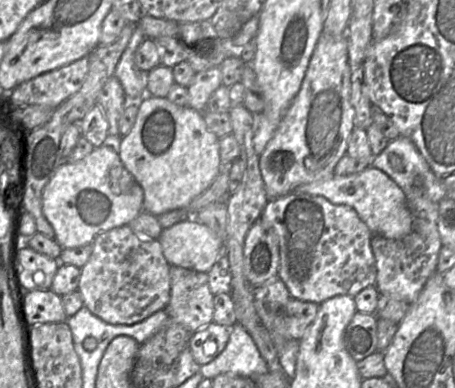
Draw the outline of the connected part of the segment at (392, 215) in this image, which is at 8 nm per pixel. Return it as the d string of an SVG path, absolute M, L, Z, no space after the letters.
M369 166L359 173L346 176L334 174L328 179L303 184L292 193L321 195L334 204L353 208L373 235L401 239L412 229L413 218L405 193L388 175L375 167Z

